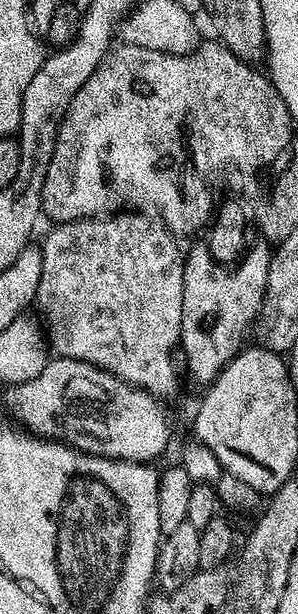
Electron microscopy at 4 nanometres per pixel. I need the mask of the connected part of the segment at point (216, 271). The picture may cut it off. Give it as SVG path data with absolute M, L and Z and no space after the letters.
M264 240L257 243L249 250L249 255L238 264L234 270L220 266L213 259L213 254L205 246L193 246L184 255L185 267L183 268L183 328L181 329L180 349L185 350L185 362L193 373L193 378L202 384L208 384L221 373L221 370L234 358L242 347L241 341L245 333L254 329L261 313L261 305L265 299L267 288L267 272L269 271L269 256L271 246Z

